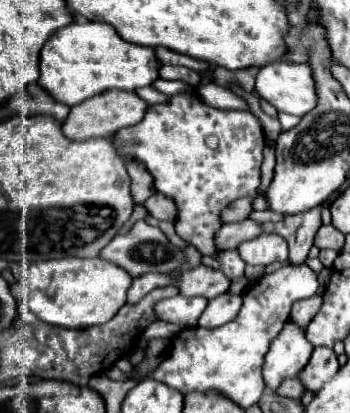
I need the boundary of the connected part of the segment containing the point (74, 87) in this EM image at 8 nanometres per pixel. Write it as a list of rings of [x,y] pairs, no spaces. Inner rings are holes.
[[[72,22],[70,26],[54,32],[42,48],[42,70],[38,84],[56,100],[74,106],[110,88],[136,90],[150,86],[156,78],[160,78],[160,66],[162,64],[152,48],[118,38],[114,28],[106,26],[106,22]]]

